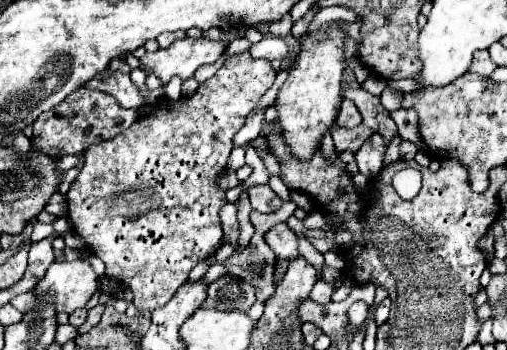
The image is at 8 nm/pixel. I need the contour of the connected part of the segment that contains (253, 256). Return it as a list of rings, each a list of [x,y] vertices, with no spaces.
[[[293,201],[283,203],[283,207],[271,215],[263,215],[253,211],[251,213],[251,221],[259,221],[255,235],[249,243],[249,247],[241,253],[233,253],[227,259],[227,267],[229,267],[229,275],[237,275],[241,279],[247,279],[255,289],[257,289],[257,301],[267,303],[269,295],[273,295],[275,291],[275,281],[273,281],[273,267],[275,267],[275,255],[269,249],[269,245],[265,243],[263,235],[265,231],[269,231],[275,223],[287,221],[295,209],[299,205]]]

